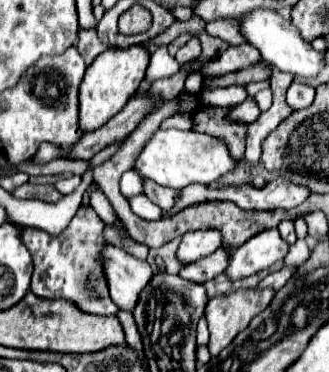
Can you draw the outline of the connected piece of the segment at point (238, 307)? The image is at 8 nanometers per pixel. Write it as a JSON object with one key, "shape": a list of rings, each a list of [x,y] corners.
{"shape":[[[238,288],[224,298],[212,298],[206,306],[206,320],[210,328],[208,350],[218,356],[238,332],[242,332],[250,320],[260,314],[272,300],[272,288]]]}

